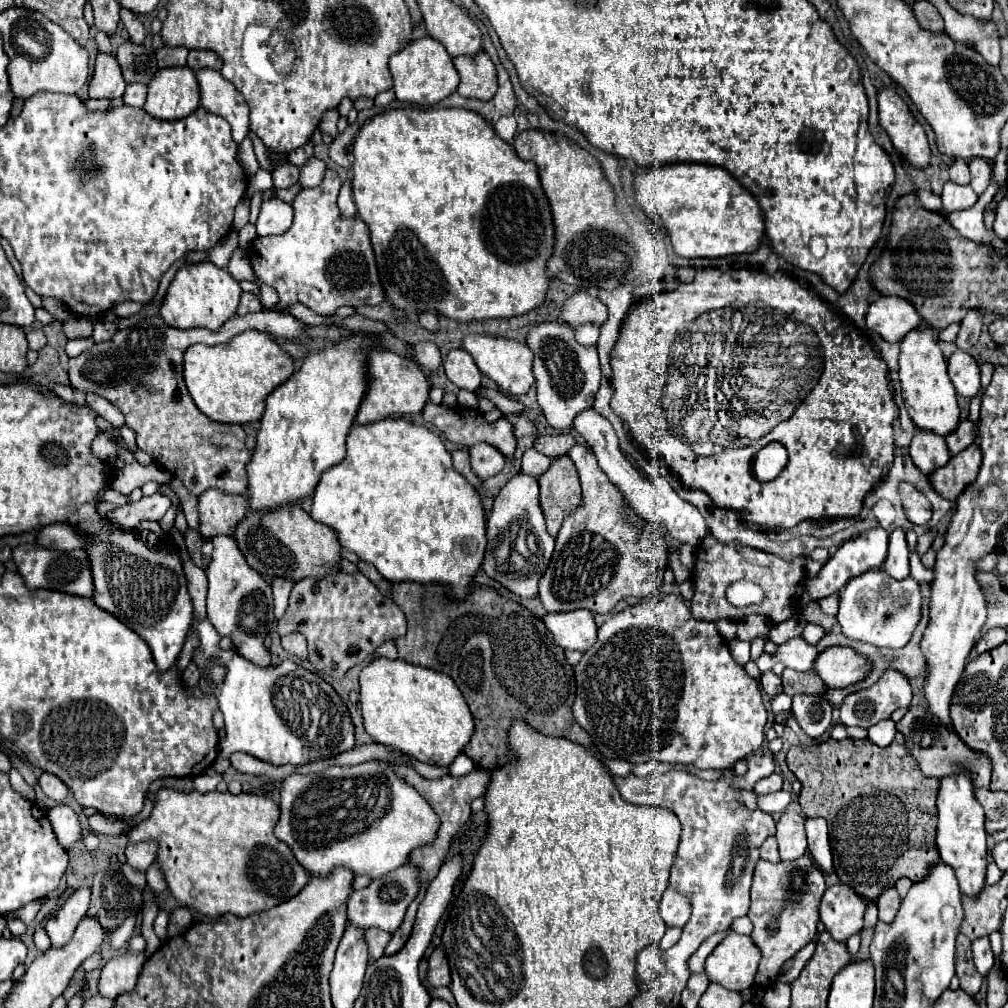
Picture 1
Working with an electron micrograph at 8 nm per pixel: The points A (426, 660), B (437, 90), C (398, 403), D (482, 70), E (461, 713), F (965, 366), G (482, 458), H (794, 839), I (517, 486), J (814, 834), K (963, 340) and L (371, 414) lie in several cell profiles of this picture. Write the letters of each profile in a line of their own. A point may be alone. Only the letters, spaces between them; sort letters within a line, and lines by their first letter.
A
B
C L
D
E
F
G
H
I
J
K

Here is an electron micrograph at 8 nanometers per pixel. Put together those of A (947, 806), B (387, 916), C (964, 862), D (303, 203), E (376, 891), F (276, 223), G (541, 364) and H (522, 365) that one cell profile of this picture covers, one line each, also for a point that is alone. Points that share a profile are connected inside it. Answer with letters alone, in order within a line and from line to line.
A C
B E
D
F
G
H

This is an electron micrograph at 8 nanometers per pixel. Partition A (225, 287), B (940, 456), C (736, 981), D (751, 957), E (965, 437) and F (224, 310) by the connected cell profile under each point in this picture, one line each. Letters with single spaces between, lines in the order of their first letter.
A F
B
C D
E

